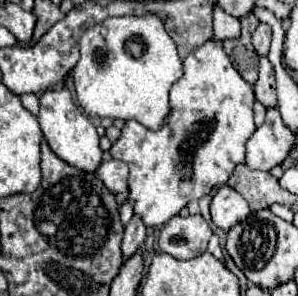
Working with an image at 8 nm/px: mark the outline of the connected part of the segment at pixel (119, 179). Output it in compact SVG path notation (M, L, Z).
M104 160L98 170L96 170L96 176L104 182L104 186L118 194L118 192L124 192L128 188L128 164L120 162L120 160Z

